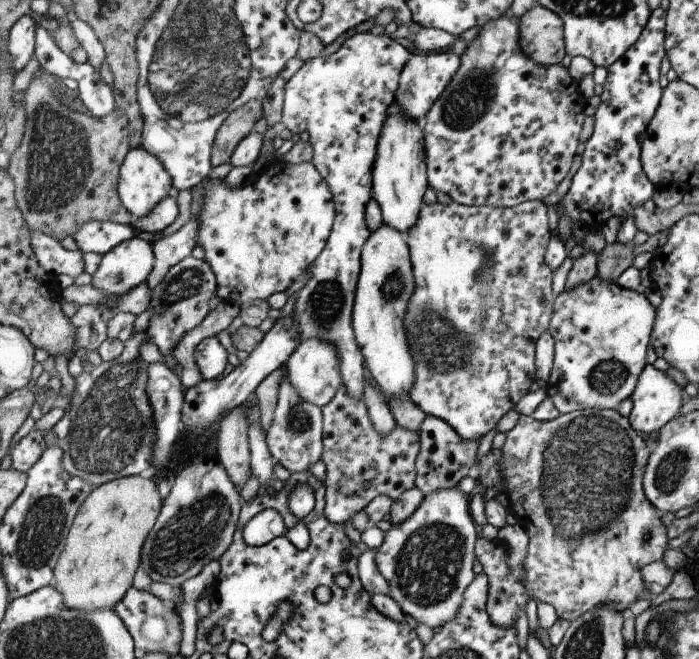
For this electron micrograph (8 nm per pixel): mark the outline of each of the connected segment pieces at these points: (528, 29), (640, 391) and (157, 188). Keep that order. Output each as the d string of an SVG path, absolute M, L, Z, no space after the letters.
M539 2L520 18L521 46L544 65L559 64L567 56L564 31L564 20Z
M648 364L632 398L629 418L637 432L657 432L667 426L681 408L681 388L665 372Z
M137 147L128 152L120 172L118 188L123 204L137 218L147 216L159 202L169 196L174 186L171 173L164 162L145 147Z

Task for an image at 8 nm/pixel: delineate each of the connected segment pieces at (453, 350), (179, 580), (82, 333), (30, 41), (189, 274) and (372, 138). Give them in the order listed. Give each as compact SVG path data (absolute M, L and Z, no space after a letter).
M452 201L448 205L434 202L425 203L420 212L416 225L407 230L407 241L412 255L415 290L408 302L408 311L404 320L406 332L411 338L413 358L416 361L416 383L413 384L410 398L418 408L427 415L435 415L449 423L461 435L465 444L475 442L491 432L501 418L517 408L517 402L529 394L536 378L536 344L550 329L556 302L553 294L553 270L546 260L546 250L553 235L553 215L548 205L543 201L527 201L516 207L497 207L481 205L464 205Z
M201 458L185 467L164 498L160 518L145 541L140 568L153 581L181 588L211 560L220 560L232 546L244 501L238 486L217 458Z
M105 303L86 304L79 306L70 318L76 328L76 343L74 348L97 352L99 347L109 338L108 324L114 317L114 312Z
M22 16L9 32L8 50L13 70L23 72L36 54L36 32L39 26L33 16Z
M192 254L175 265L165 276L164 282L153 290L150 302L152 316L147 332L150 338L169 361L167 365L175 366L174 348L190 330L199 326L211 311L209 300L216 294L218 280L212 266L203 258Z
M361 31L351 35L334 53L303 62L302 67L286 81L282 127L286 127L293 133L308 134L314 150L312 162L328 181L336 201L336 219L328 246L313 263L311 278L299 290L295 310L298 327L302 340L319 337L321 340L331 341L338 346L342 360L343 386L348 388L350 395L361 400L365 392L363 376L365 376L366 360L356 339L352 314L357 283L362 271L362 252L365 243L372 235L367 224L366 206L374 196L374 170L378 142L386 119L387 108L396 100L402 72L406 69L412 55L413 52L409 52L405 46L401 46L387 35L375 36L370 31Z

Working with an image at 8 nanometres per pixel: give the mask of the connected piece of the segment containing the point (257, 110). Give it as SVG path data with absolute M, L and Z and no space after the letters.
M262 101L248 102L231 114L216 134L212 152L212 163L215 167L230 160L237 145L249 136L249 133L253 131L253 126L261 118L264 118Z

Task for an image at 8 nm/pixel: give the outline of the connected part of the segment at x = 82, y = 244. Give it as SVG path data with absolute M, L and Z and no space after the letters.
M88 221L71 235L79 250L105 256L136 234L137 230L132 225L113 221Z

